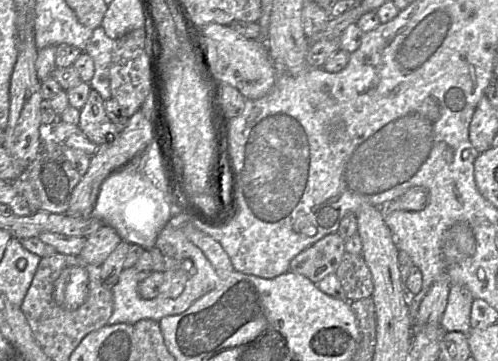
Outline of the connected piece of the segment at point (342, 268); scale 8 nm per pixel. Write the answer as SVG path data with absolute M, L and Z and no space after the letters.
M345 252L336 275L343 287L347 301L372 296L374 290L372 275L362 254Z

